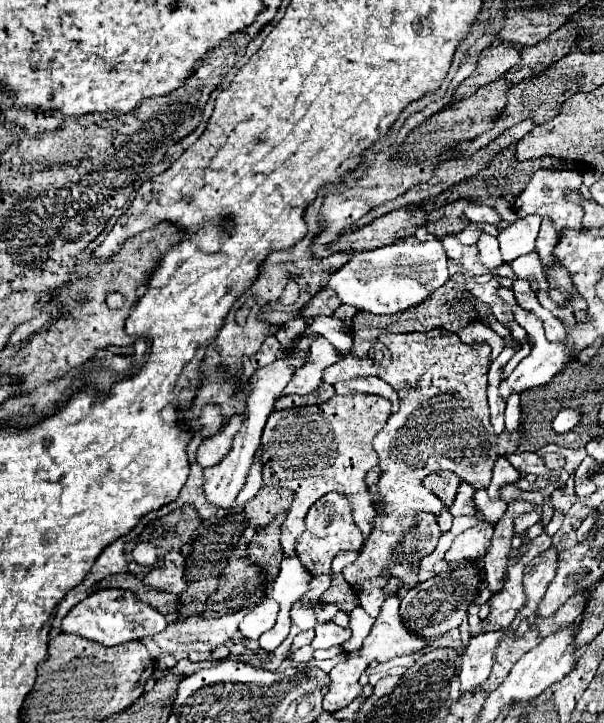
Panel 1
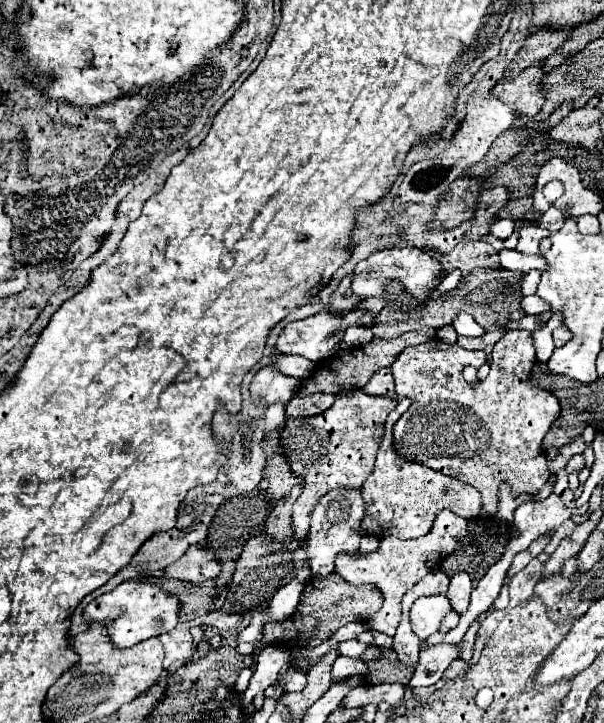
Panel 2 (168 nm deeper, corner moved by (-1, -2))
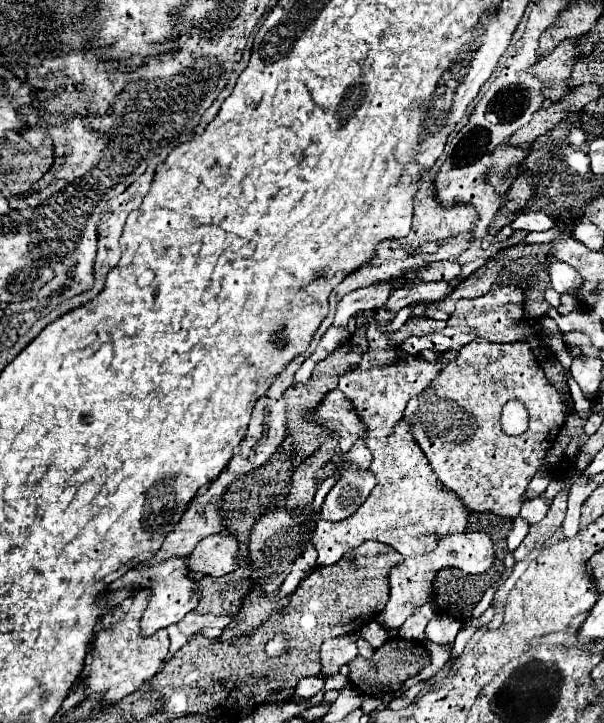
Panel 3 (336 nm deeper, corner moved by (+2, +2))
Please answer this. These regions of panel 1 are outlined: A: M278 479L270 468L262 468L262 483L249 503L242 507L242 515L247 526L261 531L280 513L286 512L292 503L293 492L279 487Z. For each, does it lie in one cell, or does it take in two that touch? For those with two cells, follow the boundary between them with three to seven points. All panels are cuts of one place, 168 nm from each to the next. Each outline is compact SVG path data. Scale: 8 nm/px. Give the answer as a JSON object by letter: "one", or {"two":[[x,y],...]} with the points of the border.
{"A":"one"}

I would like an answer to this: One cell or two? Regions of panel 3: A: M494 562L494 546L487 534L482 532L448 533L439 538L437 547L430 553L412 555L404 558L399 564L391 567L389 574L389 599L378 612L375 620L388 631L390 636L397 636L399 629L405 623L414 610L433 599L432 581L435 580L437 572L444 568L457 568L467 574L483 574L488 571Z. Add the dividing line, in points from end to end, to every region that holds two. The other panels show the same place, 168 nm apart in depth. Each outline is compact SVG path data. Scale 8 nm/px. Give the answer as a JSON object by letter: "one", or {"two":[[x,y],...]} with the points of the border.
{"A":"one"}

